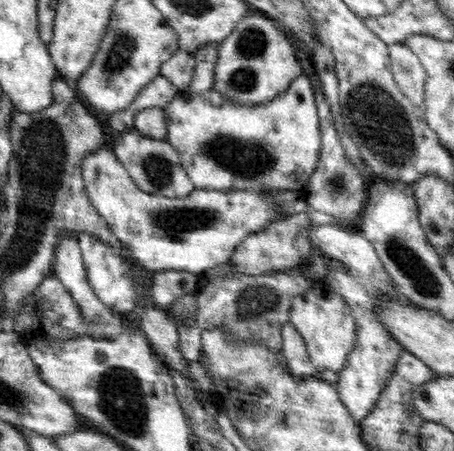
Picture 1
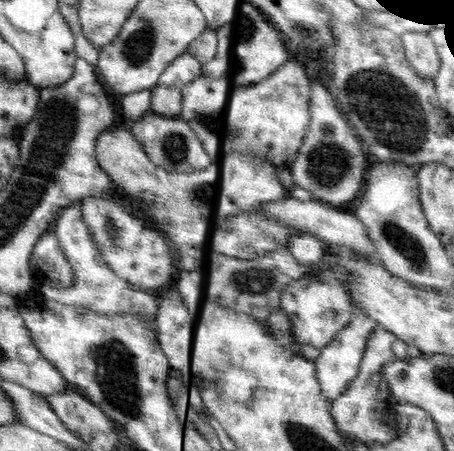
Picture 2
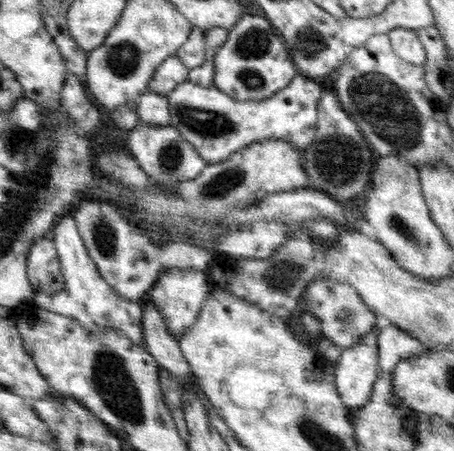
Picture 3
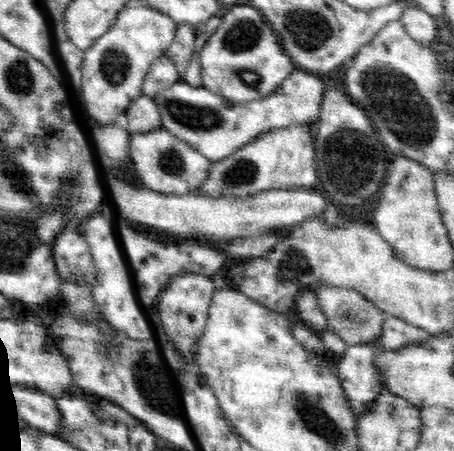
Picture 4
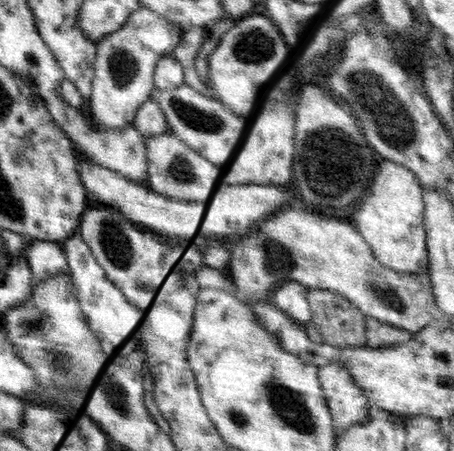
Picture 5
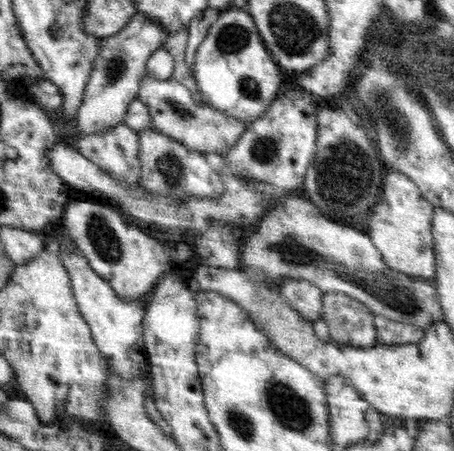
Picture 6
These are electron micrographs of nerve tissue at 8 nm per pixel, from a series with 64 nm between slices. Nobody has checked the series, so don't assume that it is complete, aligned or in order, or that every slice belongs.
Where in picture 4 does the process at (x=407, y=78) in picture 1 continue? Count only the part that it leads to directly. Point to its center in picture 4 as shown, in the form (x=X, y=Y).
(x=422, y=28)

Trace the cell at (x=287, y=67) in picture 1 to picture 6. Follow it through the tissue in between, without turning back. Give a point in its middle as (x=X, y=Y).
(x=234, y=70)

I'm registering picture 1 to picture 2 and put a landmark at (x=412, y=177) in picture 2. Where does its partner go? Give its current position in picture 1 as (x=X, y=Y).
(x=410, y=198)

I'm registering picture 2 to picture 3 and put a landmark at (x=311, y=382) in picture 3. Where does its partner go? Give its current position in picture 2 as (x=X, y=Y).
(x=289, y=377)

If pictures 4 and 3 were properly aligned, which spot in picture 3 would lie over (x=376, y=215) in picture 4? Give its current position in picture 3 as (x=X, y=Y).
(x=367, y=215)

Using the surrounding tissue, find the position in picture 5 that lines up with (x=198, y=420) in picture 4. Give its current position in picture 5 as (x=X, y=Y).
(x=179, y=413)

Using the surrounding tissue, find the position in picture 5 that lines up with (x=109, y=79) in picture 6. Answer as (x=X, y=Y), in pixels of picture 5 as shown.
(x=116, y=79)

